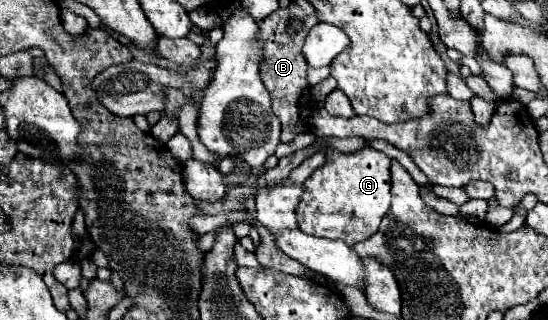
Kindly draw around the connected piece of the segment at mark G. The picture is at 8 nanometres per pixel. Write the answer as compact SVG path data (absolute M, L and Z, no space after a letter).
M360 148L350 154L328 150L326 162L302 184L304 194L296 206L298 228L310 236L342 240L348 246L368 240L376 234L380 220L390 206L388 164L390 158L374 148Z

